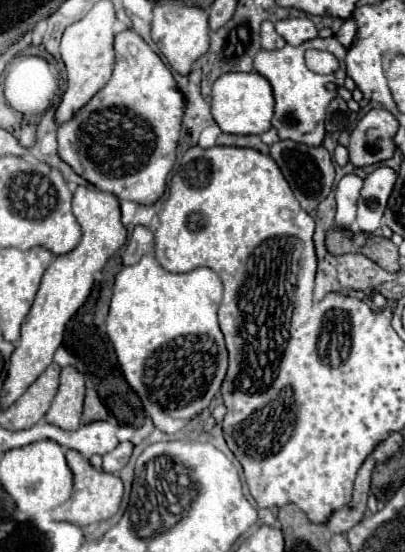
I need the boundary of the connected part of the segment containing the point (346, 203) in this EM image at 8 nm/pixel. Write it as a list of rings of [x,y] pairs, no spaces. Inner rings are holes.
[[[355,173],[345,175],[335,189],[335,199],[337,199],[337,215],[335,223],[339,227],[351,227],[355,223],[355,213],[357,213],[357,197],[363,187],[363,179]]]

